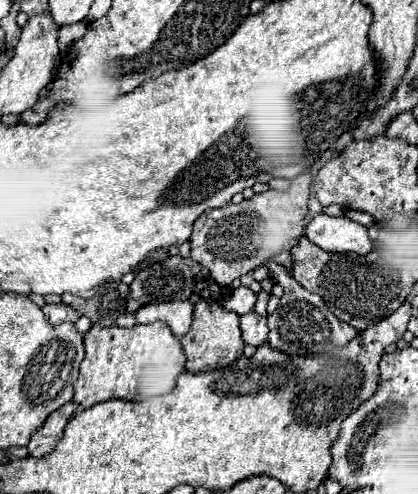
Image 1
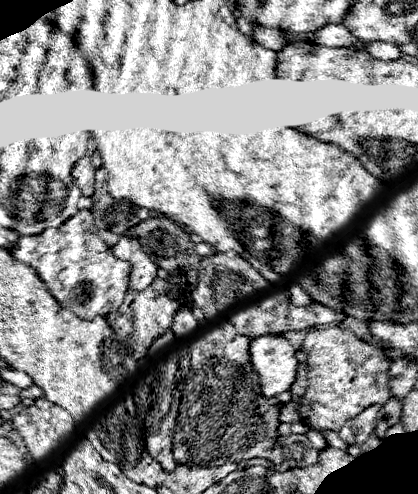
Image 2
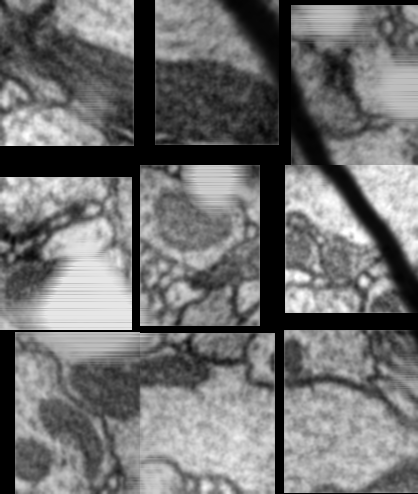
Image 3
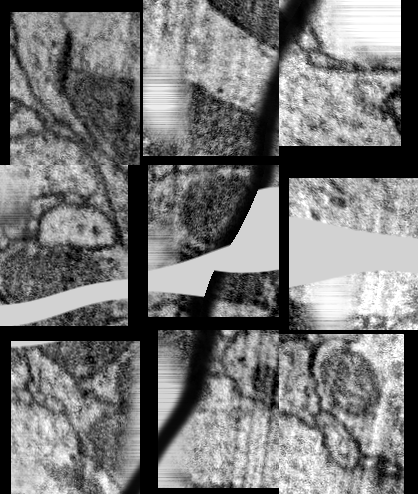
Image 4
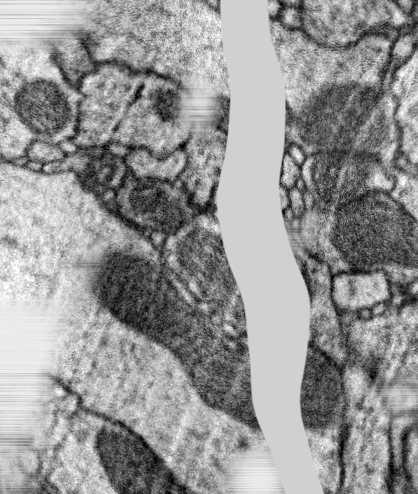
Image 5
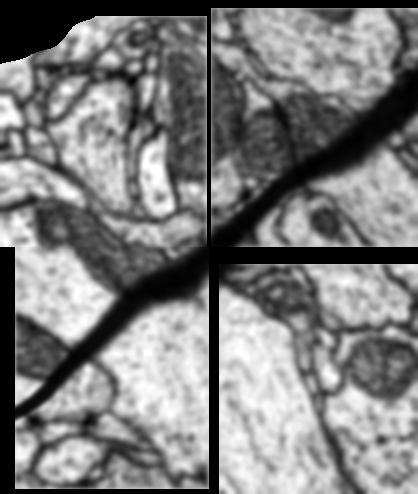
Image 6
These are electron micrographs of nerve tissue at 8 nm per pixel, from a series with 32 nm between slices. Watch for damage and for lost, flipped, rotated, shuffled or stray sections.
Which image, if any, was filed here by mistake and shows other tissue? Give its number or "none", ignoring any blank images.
none

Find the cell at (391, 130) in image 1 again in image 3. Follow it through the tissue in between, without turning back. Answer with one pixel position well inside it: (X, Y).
(12, 93)

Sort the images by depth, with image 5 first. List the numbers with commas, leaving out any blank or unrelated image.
5, 6, 2, 4, 1, 3

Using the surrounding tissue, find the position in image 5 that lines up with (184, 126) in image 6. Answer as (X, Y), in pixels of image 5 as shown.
(377, 252)

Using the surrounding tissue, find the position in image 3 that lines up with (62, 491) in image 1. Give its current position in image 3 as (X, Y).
(390, 470)

